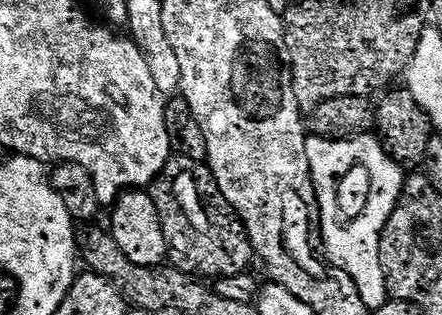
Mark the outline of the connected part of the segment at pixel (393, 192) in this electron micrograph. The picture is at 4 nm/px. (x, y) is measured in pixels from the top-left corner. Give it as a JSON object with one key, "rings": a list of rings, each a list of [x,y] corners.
{"rings":[[[314,136],[308,137],[307,140],[307,155],[309,156],[309,168],[315,166],[315,173],[311,175],[311,183],[315,186],[315,195],[319,201],[319,208],[331,206],[335,204],[335,170],[343,170],[343,164],[347,168],[347,164],[355,162],[365,162],[365,166],[371,170],[371,180],[377,180],[377,184],[381,184],[381,188],[387,188],[387,194],[381,196],[381,214],[392,214],[395,210],[395,205],[398,204],[399,198],[403,194],[403,184],[405,181],[404,167],[398,166],[387,154],[383,143],[375,136],[360,136],[357,138],[346,138],[341,140],[343,146],[327,146],[329,140],[317,138]]]}

